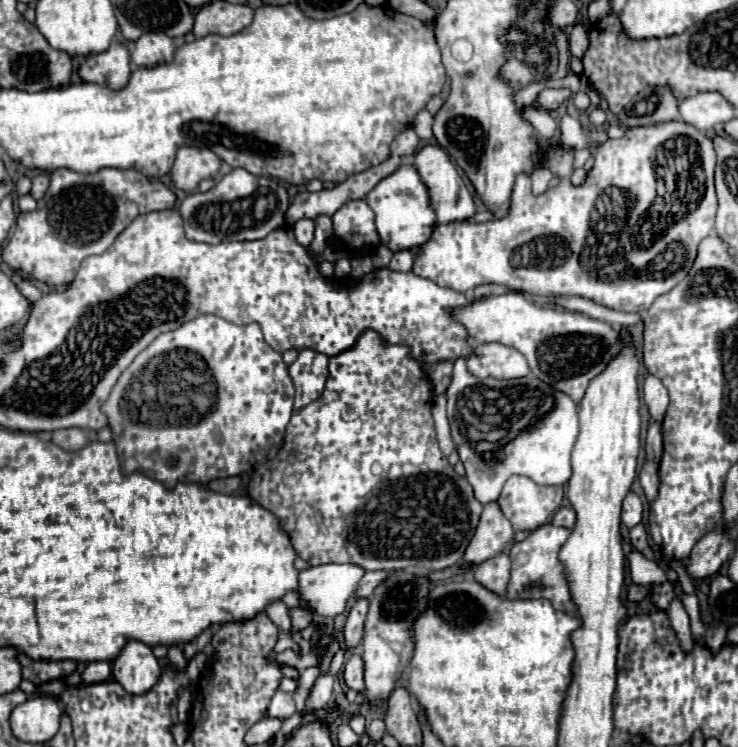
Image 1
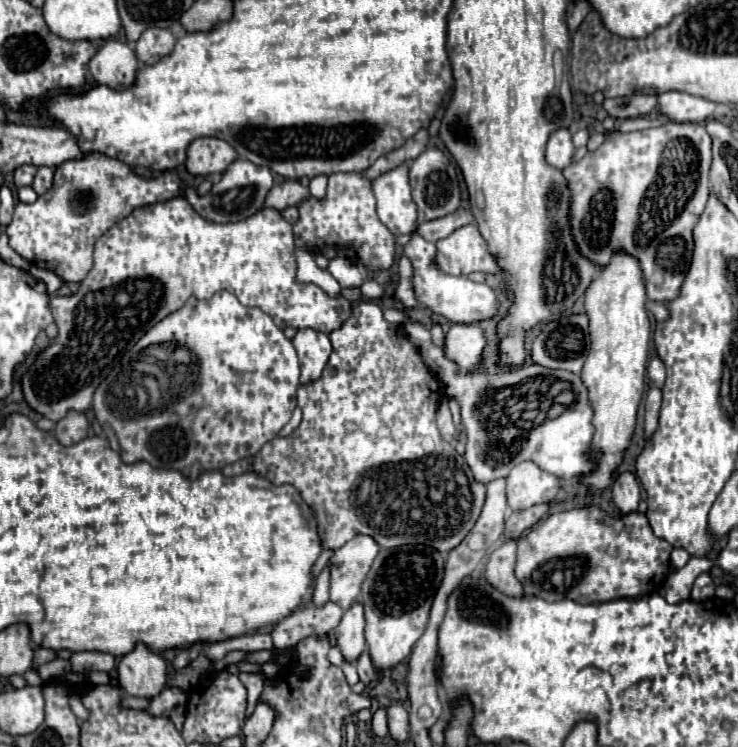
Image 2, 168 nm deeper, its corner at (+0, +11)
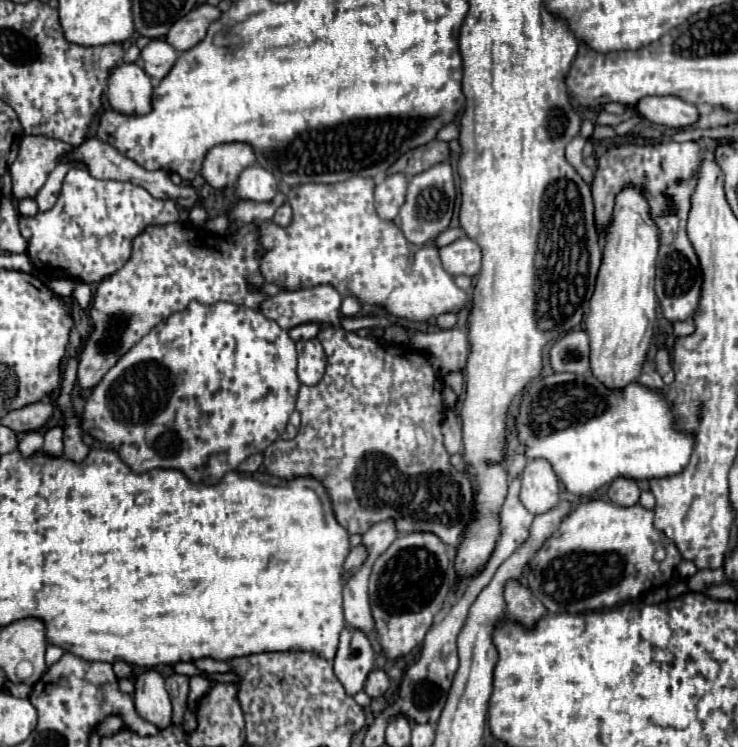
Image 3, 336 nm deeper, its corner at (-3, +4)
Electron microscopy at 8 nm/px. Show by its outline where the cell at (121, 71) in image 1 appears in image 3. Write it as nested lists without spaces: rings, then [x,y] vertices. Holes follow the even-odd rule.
[[[121,64],[113,68],[107,84],[107,98],[113,110],[125,112],[127,116],[143,116],[145,112],[151,110],[151,96],[153,96],[153,82],[139,64]]]

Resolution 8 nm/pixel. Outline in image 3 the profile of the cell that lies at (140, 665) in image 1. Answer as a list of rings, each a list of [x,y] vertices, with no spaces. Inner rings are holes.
[[[157,670],[143,672],[135,682],[137,714],[155,724],[159,730],[171,724],[171,700],[165,690],[165,680]]]

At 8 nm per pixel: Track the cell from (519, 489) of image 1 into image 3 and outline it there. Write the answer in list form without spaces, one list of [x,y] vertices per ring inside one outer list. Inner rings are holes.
[[[529,460],[521,474],[521,502],[531,514],[543,514],[559,502],[559,480],[547,460]]]

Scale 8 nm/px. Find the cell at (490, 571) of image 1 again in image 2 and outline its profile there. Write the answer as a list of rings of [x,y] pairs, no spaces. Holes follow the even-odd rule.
[[[506,537],[500,545],[496,545],[484,565],[484,577],[490,585],[510,597],[522,597],[522,585],[514,577],[514,561],[516,561],[516,541]]]

